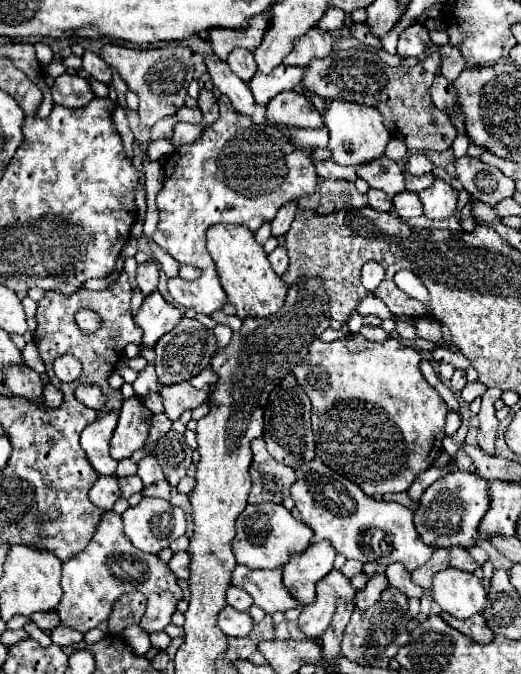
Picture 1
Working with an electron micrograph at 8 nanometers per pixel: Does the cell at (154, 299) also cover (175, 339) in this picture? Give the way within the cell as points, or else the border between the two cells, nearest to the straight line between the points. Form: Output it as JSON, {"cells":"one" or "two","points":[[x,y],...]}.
{"cells":"two","points":[[154,349],[160,338],[163,338],[164,334],[173,330],[183,317]]}

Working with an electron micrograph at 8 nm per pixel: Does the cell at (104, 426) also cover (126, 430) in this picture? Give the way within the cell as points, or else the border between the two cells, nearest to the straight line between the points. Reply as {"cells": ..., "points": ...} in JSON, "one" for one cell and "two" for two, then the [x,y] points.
{"cells":"two","points":[[117,461],[110,454],[110,440],[118,423],[119,409]]}

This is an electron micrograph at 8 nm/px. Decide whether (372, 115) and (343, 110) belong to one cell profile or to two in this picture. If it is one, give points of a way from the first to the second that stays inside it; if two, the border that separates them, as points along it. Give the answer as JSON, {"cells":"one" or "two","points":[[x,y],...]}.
{"cells":"one","points":[[356,121]]}

